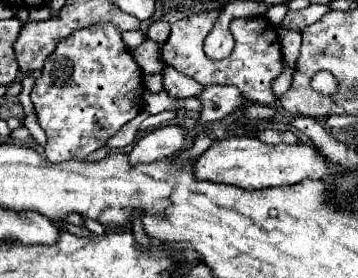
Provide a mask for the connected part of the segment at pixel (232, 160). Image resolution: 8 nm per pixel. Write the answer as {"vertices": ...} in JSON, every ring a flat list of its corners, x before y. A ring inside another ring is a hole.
{"vertices":[[227,137,221,141,213,141,213,145,197,159,193,169,195,177,201,181,235,185,241,189,267,189,279,185,301,183,303,179,323,179,331,175,327,159,319,155,311,145,265,145,257,137]]}

